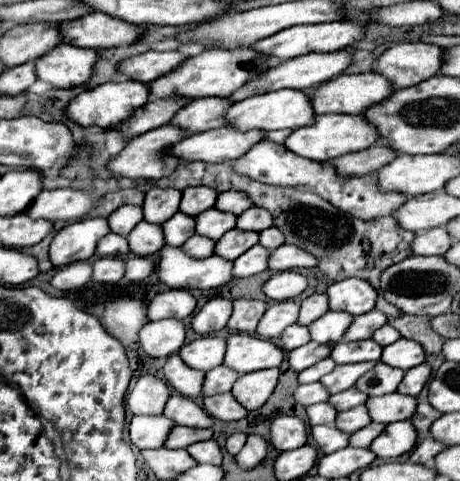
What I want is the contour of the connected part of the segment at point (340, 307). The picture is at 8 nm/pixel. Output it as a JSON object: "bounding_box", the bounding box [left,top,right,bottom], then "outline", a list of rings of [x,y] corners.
{"bounding_box":[326,279,376,315],"outline":[[[344,279],[338,283],[332,283],[326,289],[330,311],[346,311],[350,315],[362,315],[374,309],[376,303],[376,291],[370,283],[364,283],[364,279]]]}

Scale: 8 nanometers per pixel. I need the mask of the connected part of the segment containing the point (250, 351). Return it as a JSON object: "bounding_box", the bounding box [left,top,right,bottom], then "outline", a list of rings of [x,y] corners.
{"bounding_box":[224,333,284,375],"outline":[[[246,333],[230,335],[226,339],[226,345],[228,349],[224,365],[240,375],[268,367],[280,367],[284,357],[284,353],[274,343]]]}

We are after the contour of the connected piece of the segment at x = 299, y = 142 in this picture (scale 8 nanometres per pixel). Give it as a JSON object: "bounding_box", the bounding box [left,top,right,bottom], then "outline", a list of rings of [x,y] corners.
{"bounding_box":[284,115,378,161],"outline":[[[316,115],[314,123],[308,127],[298,127],[294,129],[284,145],[286,149],[290,149],[292,153],[306,157],[306,159],[314,159],[314,161],[328,161],[352,151],[362,151],[368,149],[370,145],[374,145],[378,141],[378,133],[376,129],[366,123],[366,119],[362,115]]]}

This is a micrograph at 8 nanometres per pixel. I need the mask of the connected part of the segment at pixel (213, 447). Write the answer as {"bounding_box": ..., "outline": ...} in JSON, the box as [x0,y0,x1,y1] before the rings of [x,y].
{"bounding_box":[188,439,222,465],"outline":[[[214,439],[192,443],[188,447],[188,453],[196,463],[210,463],[210,465],[220,465],[222,463],[222,451]]]}

